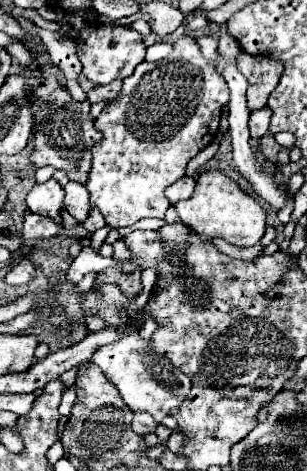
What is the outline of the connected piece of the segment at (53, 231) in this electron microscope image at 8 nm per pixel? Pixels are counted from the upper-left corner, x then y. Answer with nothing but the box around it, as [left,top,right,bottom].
[22,214,62,240]

